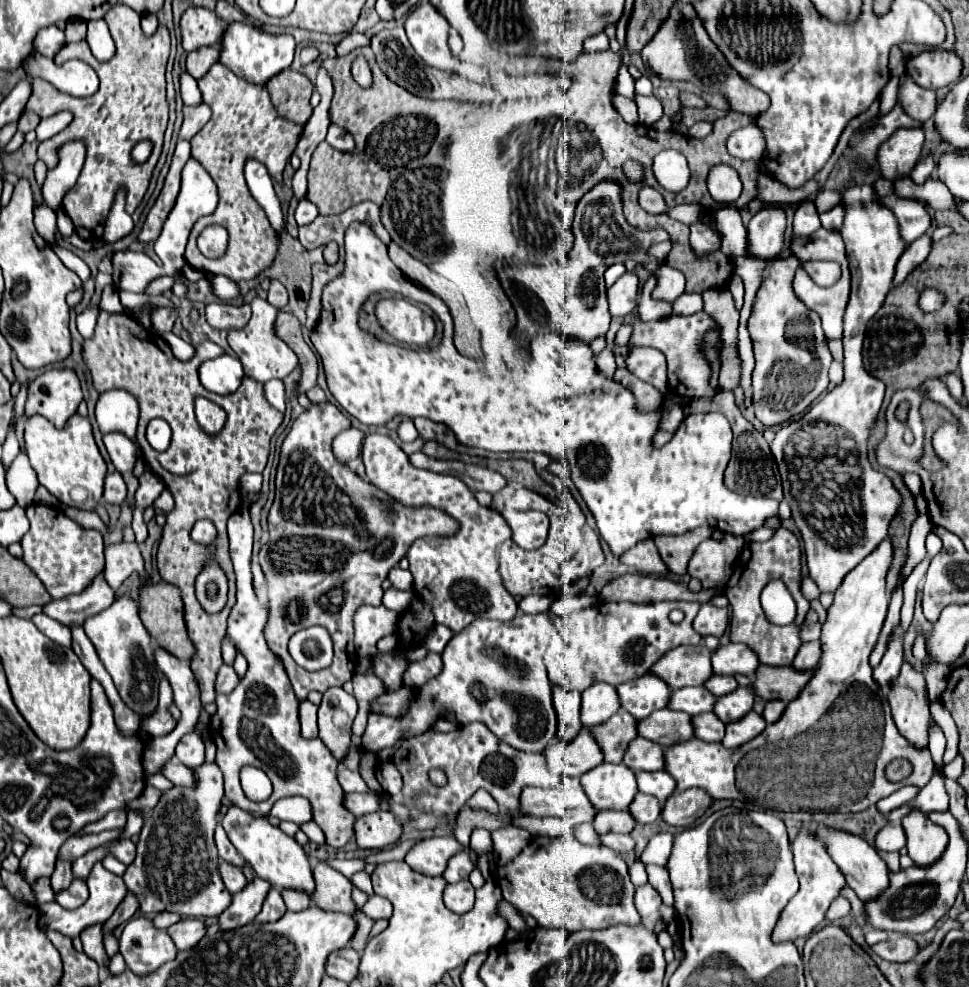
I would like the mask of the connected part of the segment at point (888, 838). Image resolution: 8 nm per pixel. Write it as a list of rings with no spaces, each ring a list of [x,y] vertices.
[[[898,821],[882,827],[876,837],[878,851],[900,851],[904,845],[906,845],[906,835],[904,835],[904,829]]]

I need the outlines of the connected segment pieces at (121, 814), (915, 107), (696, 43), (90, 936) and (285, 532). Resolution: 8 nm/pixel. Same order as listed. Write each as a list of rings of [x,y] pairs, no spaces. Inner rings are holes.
[[[110,811],[104,819],[90,823],[84,827],[80,833],[100,833],[100,831],[112,831],[112,829],[122,829],[126,825],[126,811]]]
[[[912,79],[906,81],[900,87],[900,103],[902,103],[904,111],[912,119],[916,119],[918,123],[928,121],[934,115],[936,105],[938,105],[936,91],[934,89],[924,89],[924,87],[912,83]]]
[[[676,3],[670,11],[670,17],[660,27],[660,33],[656,33],[654,39],[647,44],[647,54],[640,55],[654,75],[668,81],[692,81],[696,87],[700,87],[700,91],[726,95],[730,101],[730,109],[734,111],[746,115],[760,115],[770,105],[770,97],[764,91],[752,87],[746,79],[742,79],[738,71],[730,67],[722,51],[708,37],[702,21],[690,5]]]
[[[100,925],[82,931],[80,939],[82,939],[84,951],[86,951],[86,953],[88,953],[88,955],[98,963],[98,965],[108,963],[108,957],[106,957],[104,945],[102,945],[102,931],[100,931]]]
[[[328,401],[312,405],[292,423],[290,433],[282,443],[280,463],[276,469],[276,497],[268,511],[268,557],[274,573],[286,577],[274,577],[268,581],[272,591],[268,593],[268,623],[264,629],[264,637],[268,639],[268,649],[284,663],[284,671],[288,673],[294,695],[300,701],[304,701],[310,691],[324,693],[330,687],[342,687],[346,681],[350,681],[356,657],[352,615],[358,605],[380,605],[382,581],[386,579],[388,571],[406,555],[412,541],[422,535],[452,535],[458,531],[458,523],[452,521],[446,513],[432,507],[402,507],[394,499],[384,495],[384,491],[380,493],[380,489],[360,479],[352,469],[344,465],[340,467],[332,455],[332,439],[348,425],[348,417]],[[300,537],[316,537],[322,541],[300,541]],[[310,625],[324,625],[334,639],[334,663],[320,673],[310,673],[298,667],[286,649],[288,639],[298,629]]]

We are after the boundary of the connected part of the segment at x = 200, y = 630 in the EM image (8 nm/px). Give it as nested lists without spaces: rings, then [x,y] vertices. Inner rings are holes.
[[[100,311],[94,337],[84,341],[84,359],[90,367],[92,381],[98,393],[110,391],[110,389],[126,389],[138,399],[140,403],[140,423],[138,423],[138,435],[136,435],[138,445],[150,469],[166,481],[176,501],[174,511],[166,515],[166,525],[164,525],[160,547],[158,547],[158,571],[164,581],[182,589],[186,627],[196,647],[196,655],[192,657],[192,673],[200,687],[200,701],[202,701],[200,723],[202,725],[210,723],[210,715],[204,711],[204,705],[214,703],[216,699],[214,683],[216,683],[216,673],[222,665],[220,643],[222,643],[222,637],[226,635],[226,619],[228,619],[230,607],[236,603],[236,595],[228,597],[228,603],[220,613],[206,613],[202,609],[194,593],[194,581],[196,581],[196,575],[204,569],[210,553],[202,543],[194,543],[190,539],[190,531],[198,519],[210,519],[218,531],[218,553],[228,563],[226,521],[238,509],[242,501],[238,493],[238,479],[242,473],[248,473],[248,471],[256,471],[256,473],[264,471],[266,461],[268,461],[270,439],[280,427],[282,417],[284,417],[278,409],[274,409],[266,401],[262,385],[248,377],[244,377],[240,389],[232,395],[220,397],[220,395],[212,395],[210,391],[204,391],[198,379],[198,365],[222,353],[224,351],[212,341],[202,341],[196,347],[196,355],[190,361],[186,363],[178,361],[172,355],[170,345],[166,345],[166,341],[160,335],[152,333],[146,327],[140,327],[140,323],[136,323],[136,319],[132,319],[126,313],[108,313],[108,311]],[[196,395],[216,401],[228,413],[226,425],[218,437],[210,437],[200,429],[194,415]],[[148,417],[162,417],[164,421],[168,421],[170,427],[176,427],[176,441],[182,443],[182,473],[172,475],[158,463],[158,459],[154,459],[156,451],[146,441],[146,425],[150,421]]]

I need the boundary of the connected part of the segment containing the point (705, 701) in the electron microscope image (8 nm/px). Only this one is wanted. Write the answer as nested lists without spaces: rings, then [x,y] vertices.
[[[684,687],[672,693],[672,701],[668,707],[676,711],[686,711],[690,715],[700,715],[712,711],[716,705],[716,695],[712,695],[706,687]]]

